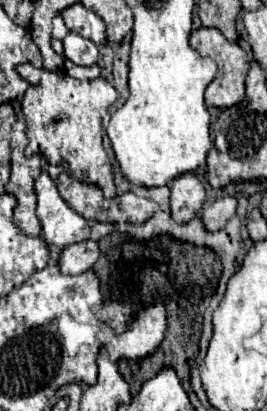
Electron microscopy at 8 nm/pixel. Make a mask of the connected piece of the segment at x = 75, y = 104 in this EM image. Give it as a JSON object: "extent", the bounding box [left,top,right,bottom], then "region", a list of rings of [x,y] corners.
{"extent":[16,64,118,198],"region":[[[20,64],[16,68],[22,78],[30,82],[30,88],[24,94],[22,100],[22,112],[26,118],[26,134],[30,144],[26,146],[26,156],[32,154],[42,154],[50,164],[66,164],[66,172],[82,182],[94,182],[104,190],[106,198],[116,196],[116,186],[114,186],[114,172],[110,158],[102,146],[102,114],[106,114],[108,106],[118,100],[116,88],[106,80],[106,78],[96,78],[96,80],[76,80],[70,78],[66,72],[48,72],[48,70],[38,70],[32,64]]]}

